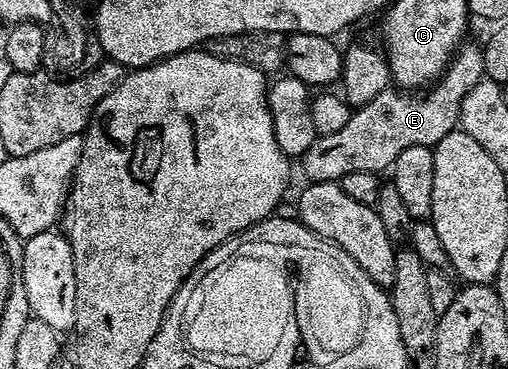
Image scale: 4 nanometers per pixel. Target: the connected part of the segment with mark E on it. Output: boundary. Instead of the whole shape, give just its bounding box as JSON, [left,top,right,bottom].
[301,42,482,183]

